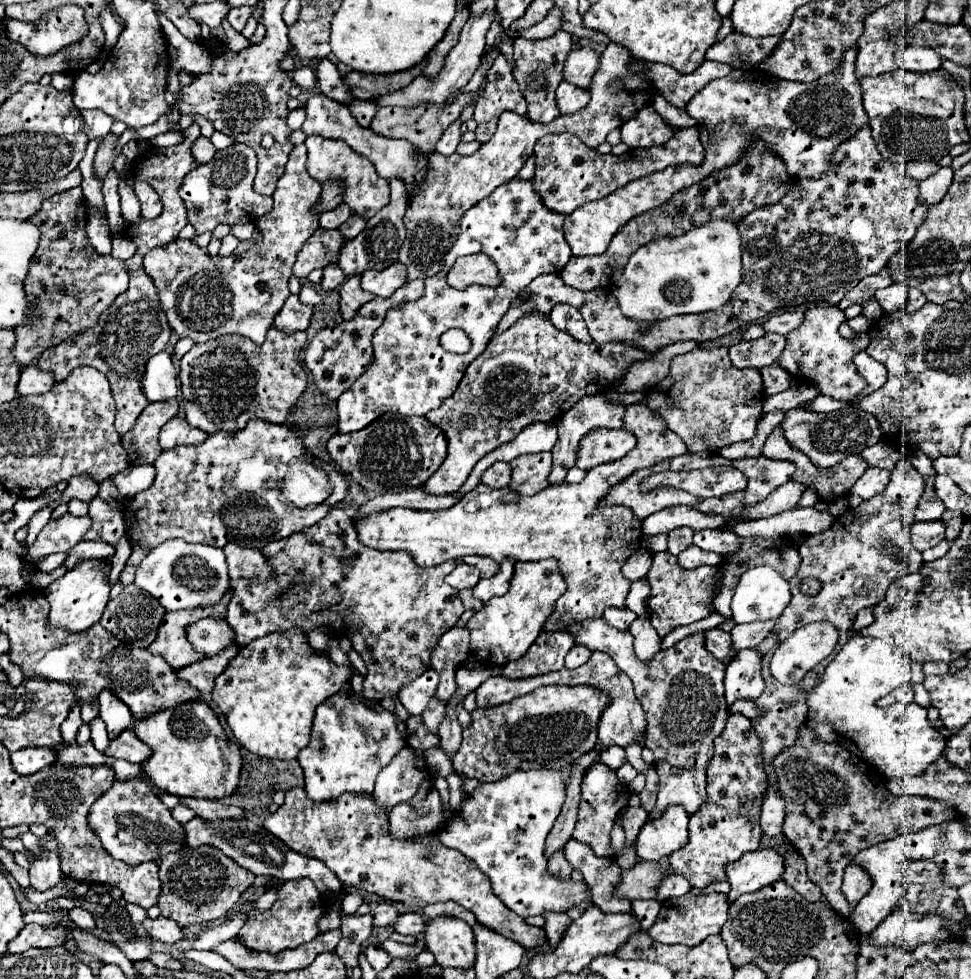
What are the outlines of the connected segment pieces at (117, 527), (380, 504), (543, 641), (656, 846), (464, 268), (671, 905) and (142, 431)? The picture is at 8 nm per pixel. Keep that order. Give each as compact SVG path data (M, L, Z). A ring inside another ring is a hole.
M95 496L89 504L89 516L93 518L93 526L83 536L83 540L103 540L111 546L117 546L125 534L125 520L121 516L121 510Z
M423 488L399 492L399 494L385 494L369 500L359 508L357 514L369 514L369 512L381 512L385 508L395 508L395 506L405 506L405 508L415 508L415 510L441 510L449 508L457 502L457 494L427 494Z
M553 632L549 636L539 636L525 656L505 664L503 676L507 678L527 678L537 674L547 674L551 670L561 670L565 654L575 646L575 636L571 632Z
M669 806L659 818L649 818L637 836L637 856L657 862L687 844L689 814L683 806Z
M471 254L459 258L447 275L447 283L457 290L463 290L471 284L497 286L499 282L501 280L497 276L497 268L493 260L485 254Z
M699 894L699 896L681 896L665 900L659 912L659 918L655 920L653 928L649 928L649 936L663 944L685 944L685 946L697 946L707 936L719 934L723 924L727 922L727 910L729 902L725 902L725 894Z
M175 398L165 402L151 402L137 418L135 426L121 436L123 448L131 464L153 464L163 452L159 446L161 426L178 413L179 403Z

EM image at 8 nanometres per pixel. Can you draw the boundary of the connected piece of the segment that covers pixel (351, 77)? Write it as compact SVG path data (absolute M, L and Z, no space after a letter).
M423 58L421 64L403 70L403 72L395 72L395 74L363 74L363 72L349 72L343 80L345 84L351 88L355 98L361 100L373 100L377 96L383 96L387 92L395 92L403 86L407 86L415 76L419 76L423 72L423 68L427 66L429 58Z

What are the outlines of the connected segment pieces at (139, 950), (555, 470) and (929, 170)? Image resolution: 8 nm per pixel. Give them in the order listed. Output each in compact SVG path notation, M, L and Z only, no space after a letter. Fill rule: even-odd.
M123 898L113 900L103 914L103 928L109 938L125 952L131 962L147 960L153 954L153 938L147 934L143 920L147 912Z
M593 394L593 396L583 396L569 412L563 414L559 422L559 440L553 446L553 466L549 474L549 484L557 484L565 480L565 474L571 466L575 466L575 452L581 436L593 428L621 428L623 426L623 416L625 416L627 404L623 402L611 402L607 394Z
M927 160L927 162L909 162L905 164L907 168L907 174L913 178L913 180L925 180L927 176L935 174L939 170L939 164L935 160Z

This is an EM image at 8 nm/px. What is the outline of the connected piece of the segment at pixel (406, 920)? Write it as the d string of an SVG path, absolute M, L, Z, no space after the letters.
M405 912L397 918L393 928L395 932L405 936L419 936L425 930L425 918L423 914L417 914L417 912Z

